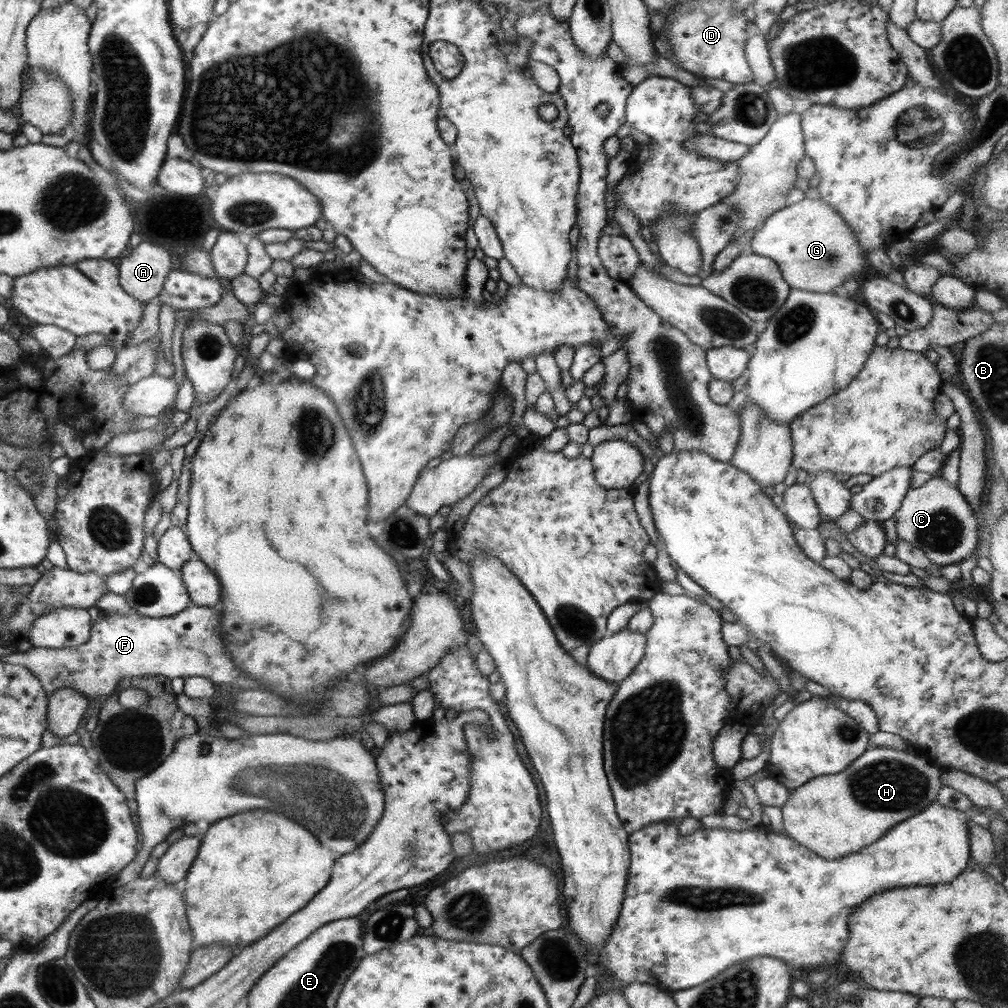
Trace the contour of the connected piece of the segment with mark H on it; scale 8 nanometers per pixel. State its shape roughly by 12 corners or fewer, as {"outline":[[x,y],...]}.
{"outline":[[867,749],[790,790],[784,834],[836,860],[937,800],[942,769]]}

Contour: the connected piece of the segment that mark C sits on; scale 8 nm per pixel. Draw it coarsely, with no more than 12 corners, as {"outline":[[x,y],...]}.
{"outline":[[934,475],[894,514],[901,541],[939,568],[974,556],[978,522]]}

